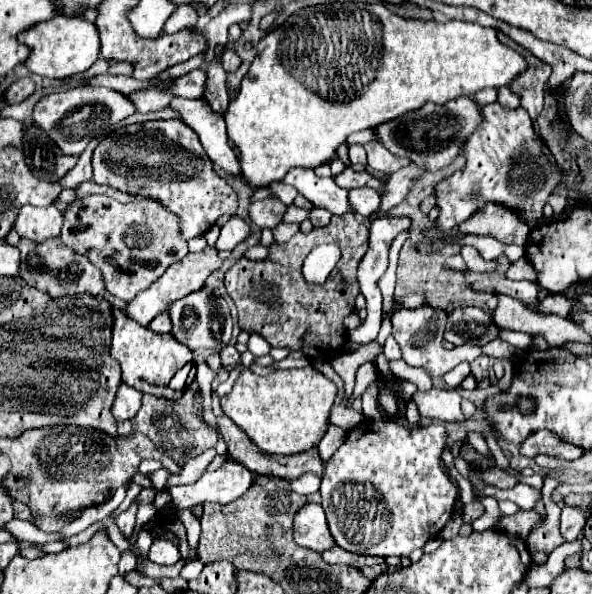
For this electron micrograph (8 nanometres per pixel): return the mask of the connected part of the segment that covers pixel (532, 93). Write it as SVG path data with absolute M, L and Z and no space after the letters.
M499 33L499 41L509 45L511 49L515 49L517 53L521 53L523 59L527 61L527 69L523 73L519 73L511 81L509 87L521 97L521 107L527 111L531 121L535 123L543 109L543 93L545 93L545 85L551 75L551 67L543 65L541 61L535 61L535 57L531 57L531 53L527 53L527 49L523 49L521 45L515 45L515 41L511 41L507 35Z

